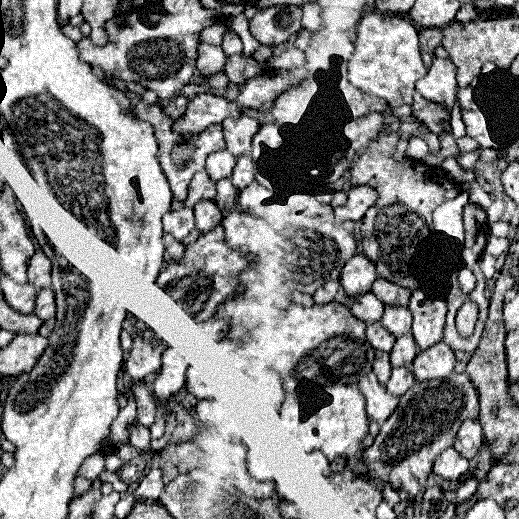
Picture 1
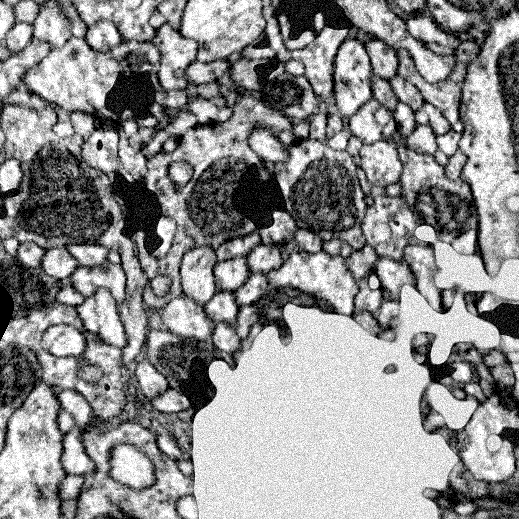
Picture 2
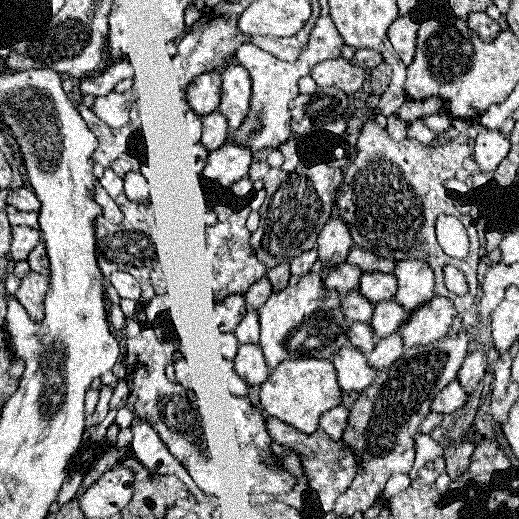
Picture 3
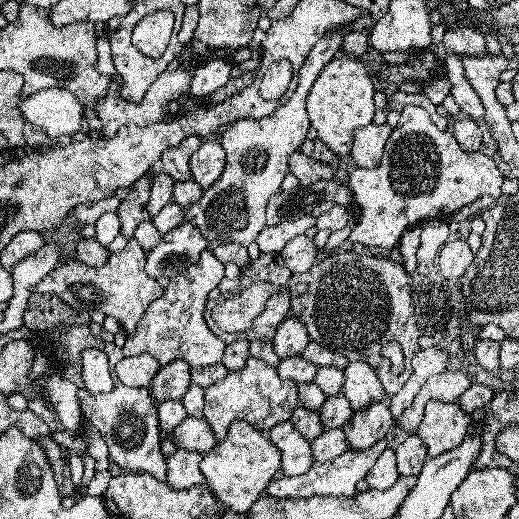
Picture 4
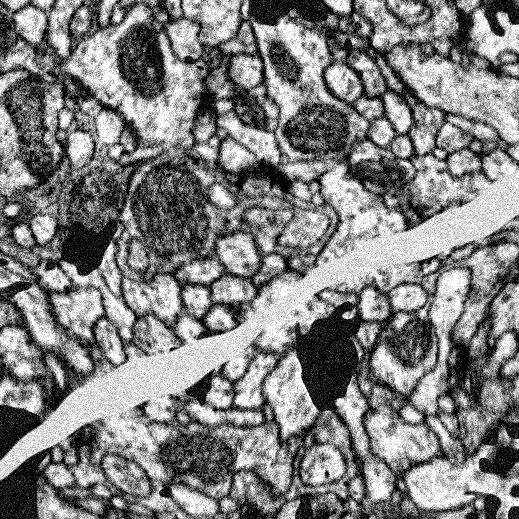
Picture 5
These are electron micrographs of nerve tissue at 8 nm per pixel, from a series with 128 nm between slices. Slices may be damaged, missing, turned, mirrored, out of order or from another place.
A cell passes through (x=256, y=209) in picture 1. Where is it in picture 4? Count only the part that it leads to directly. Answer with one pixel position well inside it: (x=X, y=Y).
(x=180, y=250)

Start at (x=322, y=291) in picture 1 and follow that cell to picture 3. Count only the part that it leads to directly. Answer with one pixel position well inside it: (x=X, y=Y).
(x=302, y=265)

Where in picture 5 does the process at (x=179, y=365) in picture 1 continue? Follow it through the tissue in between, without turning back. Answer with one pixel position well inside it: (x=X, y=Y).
(x=410, y=298)

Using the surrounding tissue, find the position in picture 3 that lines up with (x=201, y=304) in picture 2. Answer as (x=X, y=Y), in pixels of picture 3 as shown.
(x=414, y=303)

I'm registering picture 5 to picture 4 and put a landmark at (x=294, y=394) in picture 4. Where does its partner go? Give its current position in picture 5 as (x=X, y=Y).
(x=233, y=310)

